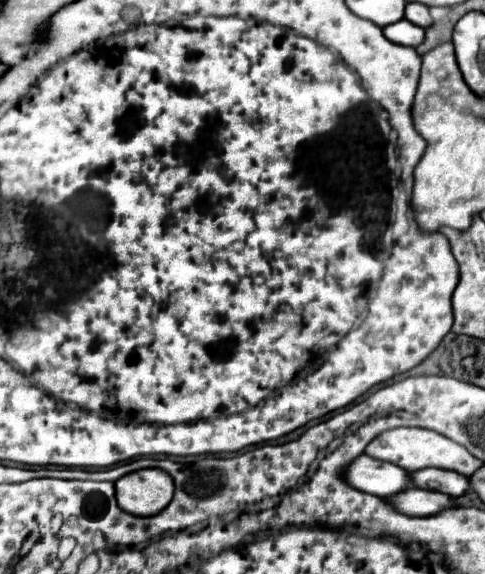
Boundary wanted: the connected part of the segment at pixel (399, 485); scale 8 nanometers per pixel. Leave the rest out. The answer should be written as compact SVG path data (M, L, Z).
M366 454L354 460L354 464L350 464L346 476L350 486L380 498L392 498L412 486L410 472L390 462L372 460Z

